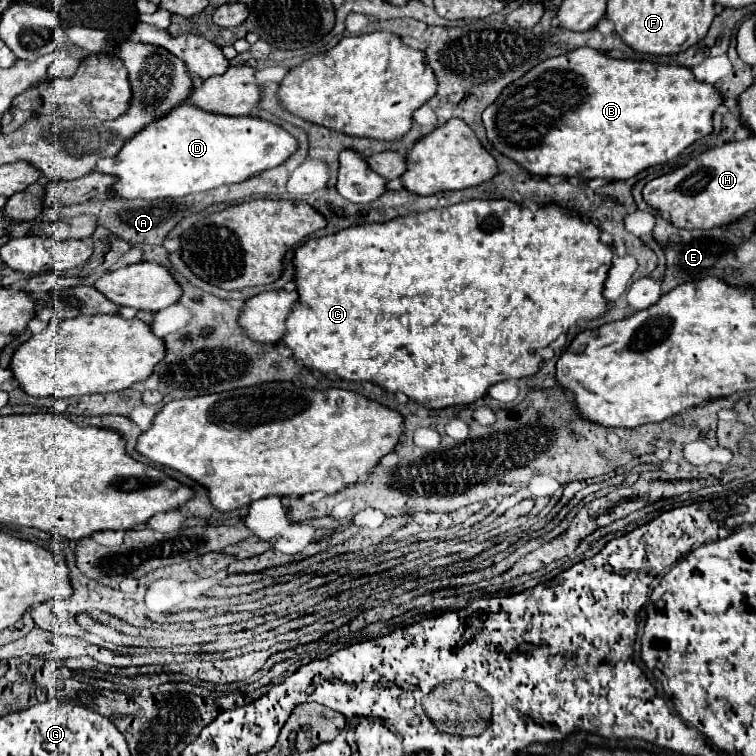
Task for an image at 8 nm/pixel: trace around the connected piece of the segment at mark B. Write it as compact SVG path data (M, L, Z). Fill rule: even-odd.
M584 46L548 58L512 82L498 100L484 110L482 122L492 146L532 174L628 180L650 166L676 158L692 142L708 136L712 132L712 114L722 102L724 96L720 90L696 80L690 68L620 60Z

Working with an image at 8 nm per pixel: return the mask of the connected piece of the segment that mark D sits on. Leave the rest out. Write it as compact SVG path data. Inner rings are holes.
M184 102L128 140L116 158L100 160L96 170L118 176L112 194L120 198L180 198L248 180L258 172L284 164L296 150L298 140L274 122L258 116L210 114Z

